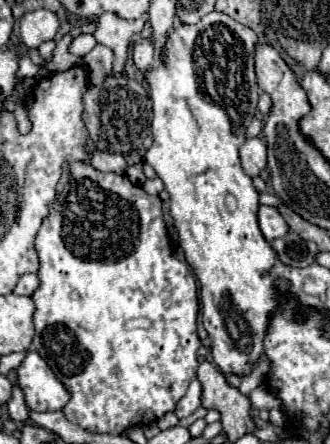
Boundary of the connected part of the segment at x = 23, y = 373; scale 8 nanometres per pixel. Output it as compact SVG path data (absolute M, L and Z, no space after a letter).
M30 351L18 367L16 383L22 387L26 405L32 411L62 411L70 401L70 391L36 351Z

